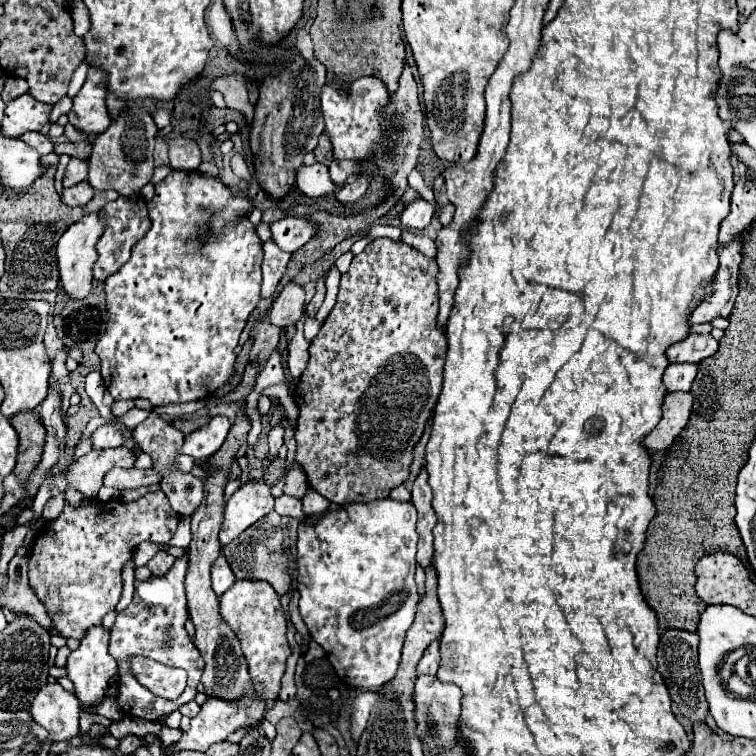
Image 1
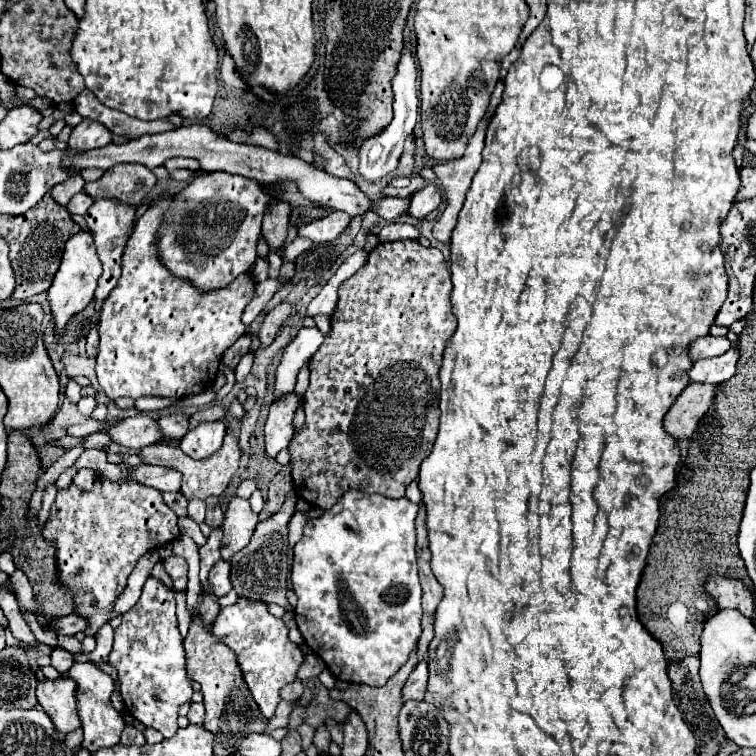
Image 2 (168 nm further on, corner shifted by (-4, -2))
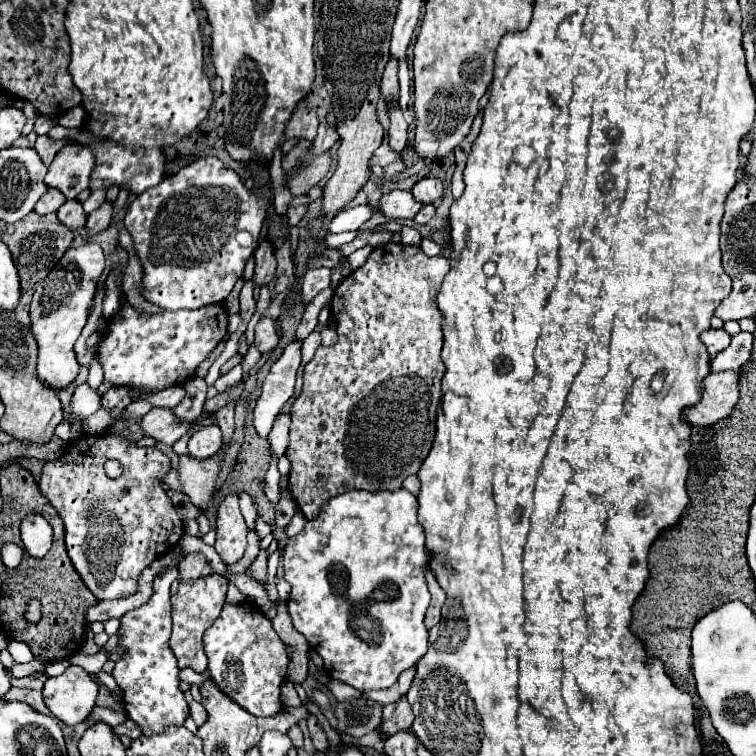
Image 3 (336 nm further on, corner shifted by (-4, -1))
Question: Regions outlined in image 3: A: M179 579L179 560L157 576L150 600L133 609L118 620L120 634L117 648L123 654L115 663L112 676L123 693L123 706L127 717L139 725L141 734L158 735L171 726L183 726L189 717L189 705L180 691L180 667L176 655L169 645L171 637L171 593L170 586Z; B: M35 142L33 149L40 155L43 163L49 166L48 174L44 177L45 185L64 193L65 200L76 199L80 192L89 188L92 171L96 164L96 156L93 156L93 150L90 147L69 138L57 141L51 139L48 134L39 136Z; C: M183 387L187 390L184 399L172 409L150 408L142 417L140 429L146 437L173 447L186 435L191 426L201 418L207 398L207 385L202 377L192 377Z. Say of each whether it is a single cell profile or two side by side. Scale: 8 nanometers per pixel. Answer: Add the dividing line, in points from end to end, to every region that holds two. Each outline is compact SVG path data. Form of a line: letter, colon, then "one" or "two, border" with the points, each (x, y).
A: one
B: two, border (71, 140), (53, 157), (48, 165)
C: two, border (171, 409), (177, 418), (192, 424)

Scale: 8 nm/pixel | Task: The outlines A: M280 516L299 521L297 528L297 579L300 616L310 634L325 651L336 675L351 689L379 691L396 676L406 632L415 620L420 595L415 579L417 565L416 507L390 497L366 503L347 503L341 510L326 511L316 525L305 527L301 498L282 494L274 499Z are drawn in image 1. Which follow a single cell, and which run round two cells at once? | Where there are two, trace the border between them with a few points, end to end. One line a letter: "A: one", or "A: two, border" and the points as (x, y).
A: one

